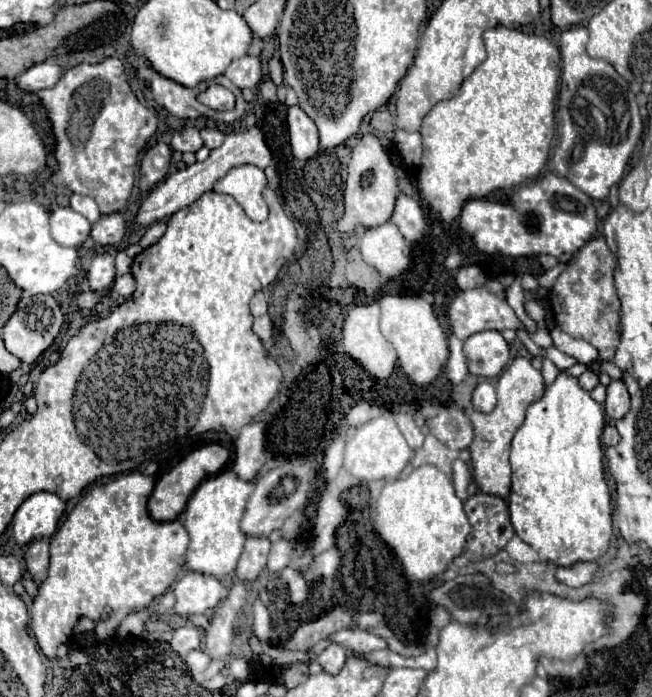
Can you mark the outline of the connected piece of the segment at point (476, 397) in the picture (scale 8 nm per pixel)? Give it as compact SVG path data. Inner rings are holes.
M480 382L472 394L472 406L478 412L488 414L496 406L496 390L490 382Z

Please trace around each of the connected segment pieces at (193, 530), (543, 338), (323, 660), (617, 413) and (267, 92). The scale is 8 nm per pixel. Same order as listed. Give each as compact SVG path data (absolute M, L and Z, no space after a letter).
M226 470L206 478L192 494L182 520L190 534L190 546L186 552L186 566L190 570L216 578L226 578L234 572L242 554L242 546L246 542L246 534L240 528L240 520L246 508L246 494L254 490L254 484L254 480L242 480L232 470Z
M538 328L536 332L528 332L528 336L530 336L538 346L542 346L542 348L550 348L550 346L552 346L550 334L548 334L546 330L542 330L542 328Z
M328 644L326 650L318 656L318 662L328 674L338 674L346 662L346 648L340 644Z
M612 380L608 386L608 398L604 402L606 414L614 420L620 420L630 410L630 396L622 380Z
M270 78L262 80L260 86L258 86L258 90L260 90L260 96L262 96L266 102L276 100L276 86L274 86L274 82L272 82Z

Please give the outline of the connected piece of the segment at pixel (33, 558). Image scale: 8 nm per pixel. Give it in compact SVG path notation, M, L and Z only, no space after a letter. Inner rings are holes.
M40 538L40 540L30 542L30 546L26 550L26 556L24 556L26 570L34 576L34 580L22 580L22 582L24 582L24 588L28 590L30 596L36 594L38 584L46 578L46 572L48 572L48 544L50 544L48 538Z

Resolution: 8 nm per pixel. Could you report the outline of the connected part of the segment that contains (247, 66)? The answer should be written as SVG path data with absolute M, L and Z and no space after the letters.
M244 56L236 62L232 62L226 70L226 78L238 86L240 90L244 88L256 88L258 82L262 80L262 64L258 58Z

